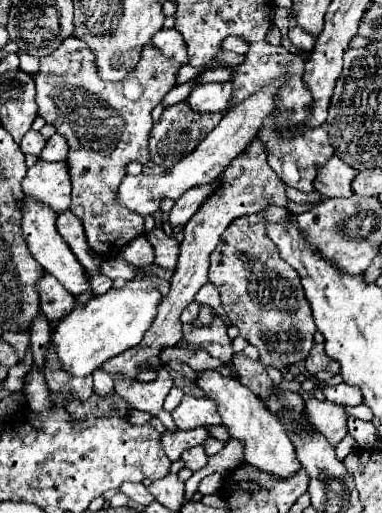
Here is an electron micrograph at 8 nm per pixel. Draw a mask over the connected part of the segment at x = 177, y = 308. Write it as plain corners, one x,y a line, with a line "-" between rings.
254,139
242,155
238,155
224,171
224,187
216,191
216,195
210,195
210,199
200,207
200,211
188,221
184,227
184,239
180,245
180,257
178,265
170,283
170,293
162,299
158,307
158,317
154,319
152,327
146,331
144,339
140,345
108,359
108,363
102,365
104,371
108,371
112,377
114,375
124,375
124,377
136,377
142,371
156,371
156,365
160,365
160,349
164,347
174,347
184,339
182,335
182,323
180,323
180,313
188,303
194,301
194,295
198,289
208,281
208,267
210,267
210,253
220,241
220,235
226,231
226,227
244,215
252,215
262,211
264,207
286,207
286,187
282,179
270,169
268,165
268,155
264,143

